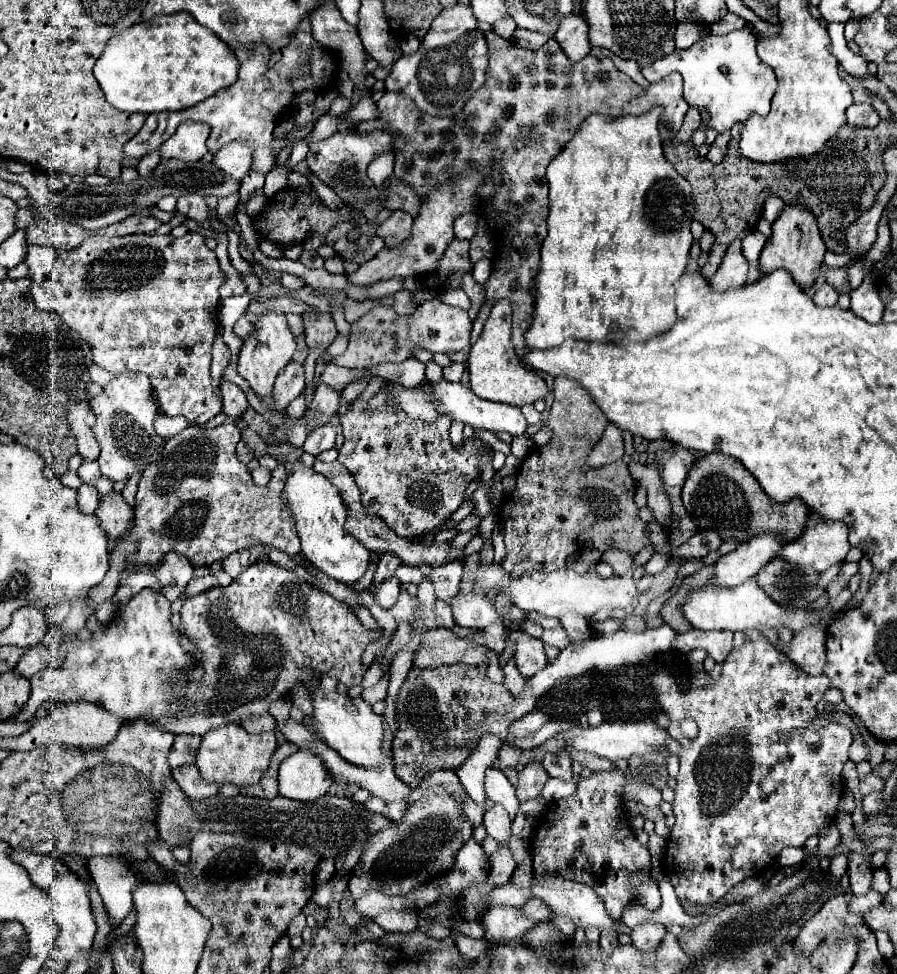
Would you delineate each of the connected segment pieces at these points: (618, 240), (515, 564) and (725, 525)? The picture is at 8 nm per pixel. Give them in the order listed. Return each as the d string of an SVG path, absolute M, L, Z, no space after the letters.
M662 108L644 116L608 120L592 114L574 140L546 168L550 184L548 236L540 248L540 268L534 278L532 324L524 334L528 350L548 350L566 338L588 342L620 342L624 330L636 330L642 340L668 332L676 324L674 282L684 274L692 246L692 200L688 182L664 158L658 134Z
M558 376L554 380L554 396L556 398L548 414L548 426L554 430L554 438L550 444L534 448L522 460L522 466L516 476L516 488L508 498L504 498L500 510L506 544L506 558L502 562L502 568L510 578L520 578L528 572L570 572L566 564L565 567L562 566L562 548L570 546L570 542L586 544L590 540L594 548L604 550L608 548L608 542L614 540L614 546L618 550L630 550L632 554L638 554L644 546L650 546L646 524L640 520L638 508L634 506L636 486L630 478L628 466L624 462L614 462L604 468L590 468L586 472L580 472L580 460L588 460L588 454L592 452L592 432L604 432L608 418L596 406L592 396L588 396L588 390L584 390L574 380Z
M706 454L698 458L682 488L684 508L698 526L698 530L714 530L722 540L748 542L750 538L772 532L784 542L798 540L806 528L808 506L802 500L790 500L786 504L774 502L760 488L758 480L732 456Z

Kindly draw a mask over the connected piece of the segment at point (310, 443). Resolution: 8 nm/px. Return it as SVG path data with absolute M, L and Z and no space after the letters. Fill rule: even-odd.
M324 424L308 434L304 442L304 450L310 452L312 456L318 456L320 452L334 448L334 440L336 440L336 428L332 424Z

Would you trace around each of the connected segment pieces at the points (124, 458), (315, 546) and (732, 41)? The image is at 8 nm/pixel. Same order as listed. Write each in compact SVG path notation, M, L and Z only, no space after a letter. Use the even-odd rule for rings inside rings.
M138 372L118 374L110 384L104 386L102 394L92 398L90 408L96 414L96 424L92 430L102 448L98 458L100 472L110 480L128 480L132 472L142 472L164 452L164 438L160 438L154 430L158 406L152 398L148 376Z
M302 460L286 462L284 468L288 474L288 480L282 492L282 500L286 508L292 512L292 518L302 542L302 554L306 556L306 560L310 560L318 570L326 572L330 578L352 586L358 578L364 576L370 564L370 558L368 558L370 550L342 530L346 522L346 508L336 486L322 474L314 472L312 466L304 466Z
M748 26L734 30L730 34L724 36L714 36L708 34L704 40L696 42L692 48L688 50L674 50L670 56L664 56L662 60L656 60L654 64L646 66L642 70L644 78L648 82L660 80L672 72L680 72L684 78L684 98L690 106L698 108L698 110L708 110L710 112L710 128L714 128L718 134L730 130L736 122L744 122L748 120L752 114L758 116L766 116L770 112L770 100L776 92L776 76L772 72L772 68L768 64L764 64L758 54L756 54L756 36L752 34L752 30Z

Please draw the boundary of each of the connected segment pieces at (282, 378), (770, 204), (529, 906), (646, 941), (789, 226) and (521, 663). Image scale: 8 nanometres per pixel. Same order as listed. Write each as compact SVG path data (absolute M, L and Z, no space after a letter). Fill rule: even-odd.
M292 360L276 378L274 398L278 406L286 406L298 394L302 394L302 390L304 390L304 366Z
M770 196L766 202L764 202L764 218L772 224L778 216L780 216L780 212L786 208L786 204L784 204L784 200L780 200L780 198L776 198L776 196Z
M540 898L526 900L526 904L522 906L522 914L528 916L528 918L532 918L532 920L538 920L538 922L544 922L544 920L552 918L552 910Z
M642 922L640 926L636 926L632 930L632 944L642 950L642 952L650 952L654 950L662 938L666 934L666 928L662 924L656 924L656 922Z
M788 206L784 210L784 216L780 216L780 220L776 220L776 224L772 224L772 236L768 238L768 242L760 254L760 272L770 274L770 272L782 268L792 274L794 282L802 290L806 290L818 278L824 252L826 252L826 246L822 242L822 236L820 236L820 230L816 226L816 218L812 216L812 212L808 212L806 208Z
M514 630L510 632L510 638L514 642L514 660L524 678L532 678L536 672L540 672L548 660L544 652L544 642L540 638L534 638L526 634L524 630Z

